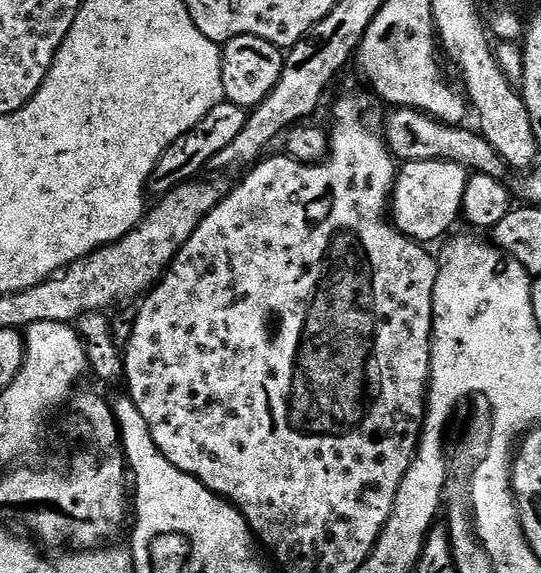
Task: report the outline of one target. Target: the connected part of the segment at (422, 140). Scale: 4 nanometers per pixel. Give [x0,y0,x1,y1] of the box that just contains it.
[381,107,505,179]

